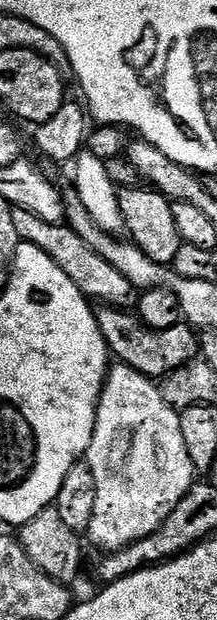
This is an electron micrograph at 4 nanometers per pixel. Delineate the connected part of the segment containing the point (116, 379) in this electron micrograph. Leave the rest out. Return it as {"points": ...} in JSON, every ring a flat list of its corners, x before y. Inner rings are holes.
{"points":[[116,362,114,366,110,368,107,372,107,380,103,382,103,392,101,393,101,397,99,398,99,408,97,409,97,417,95,418,95,428,93,429,93,441,89,441,89,449,87,450,87,454,85,456,85,461,89,465,89,469,93,469,93,481,97,481,97,502,93,505,93,521,89,521,89,529,86,531,86,538,89,540,91,538,91,543,95,547,100,547,100,552,110,553,113,551,119,551,122,547,128,547,129,545,133,545,137,541,141,541,145,537,149,537,153,532,156,531,158,527,166,521,169,517,169,513,173,513,173,509,177,509,177,505,181,501,181,497,185,497,185,493,189,493,189,489,197,482,197,472,195,466,193,465,193,461,189,461,189,449,185,449,185,437,181,437,181,421,179,420,179,412,175,410,174,407,169,406,169,404,165,401,165,397,161,397,161,393,159,392,156,380,147,378,146,375,142,375,141,373,137,373,137,369,133,369,132,367,126,367,121,362]]}

